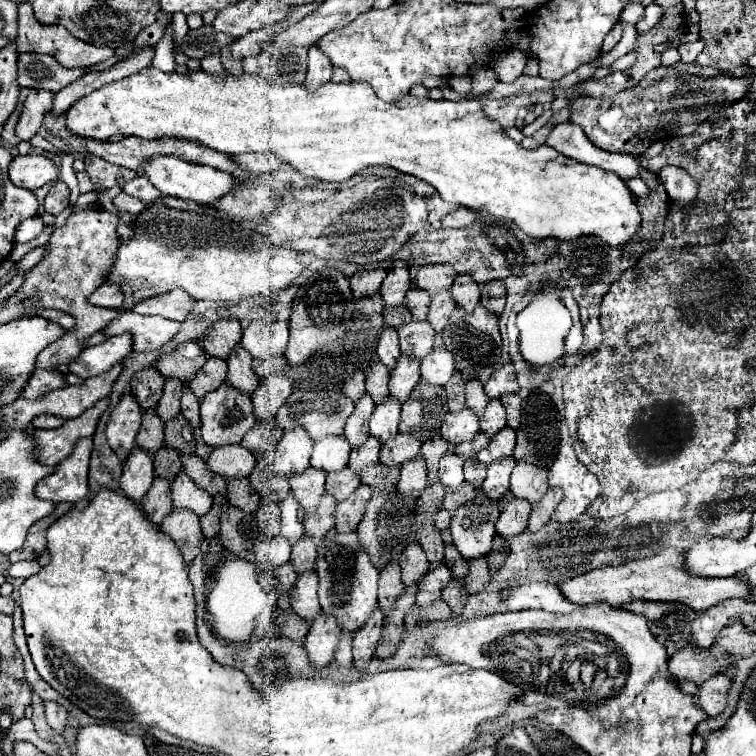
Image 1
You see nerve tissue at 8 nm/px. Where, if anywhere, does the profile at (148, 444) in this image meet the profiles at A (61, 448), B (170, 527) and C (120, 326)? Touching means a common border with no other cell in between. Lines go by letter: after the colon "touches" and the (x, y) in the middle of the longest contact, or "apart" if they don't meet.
A: apart
B: apart
C: apart

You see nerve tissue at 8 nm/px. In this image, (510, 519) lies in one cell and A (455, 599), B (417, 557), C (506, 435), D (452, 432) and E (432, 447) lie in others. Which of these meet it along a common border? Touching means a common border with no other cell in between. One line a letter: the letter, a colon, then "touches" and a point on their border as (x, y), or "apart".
A: apart
B: apart
C: apart
D: apart
E: apart

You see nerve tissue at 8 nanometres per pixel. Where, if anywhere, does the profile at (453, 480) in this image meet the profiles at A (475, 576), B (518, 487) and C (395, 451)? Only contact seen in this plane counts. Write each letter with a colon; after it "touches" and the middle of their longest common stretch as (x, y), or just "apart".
A: apart
B: apart
C: apart

